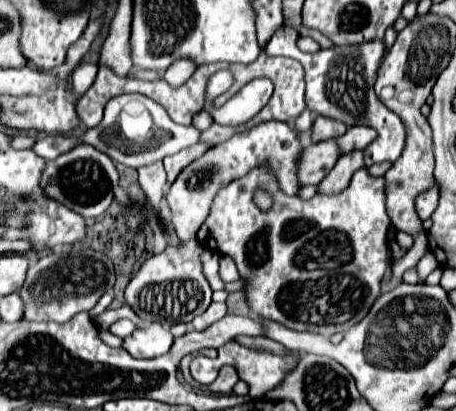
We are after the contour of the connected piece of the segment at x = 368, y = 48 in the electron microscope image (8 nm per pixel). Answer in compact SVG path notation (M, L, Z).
M281 26L273 38L265 46L269 56L289 56L295 58L297 62L303 64L305 70L305 102L306 106L315 116L329 116L333 120L341 120L347 126L355 124L365 124L377 130L377 140L371 142L365 148L365 166L379 164L379 162L395 162L407 140L405 124L401 122L395 112L391 112L383 102L375 96L373 84L375 84L375 74L381 64L385 44L379 40L365 42L359 46L333 46L327 50L319 50L315 53L301 52L297 48L297 30L291 26Z

